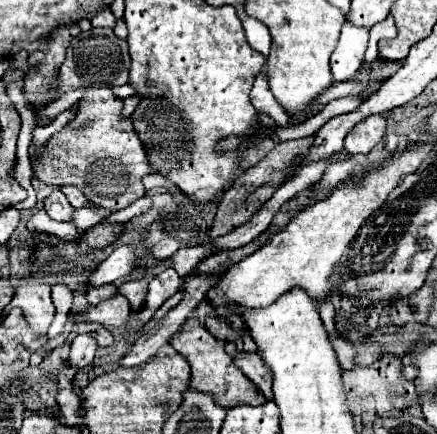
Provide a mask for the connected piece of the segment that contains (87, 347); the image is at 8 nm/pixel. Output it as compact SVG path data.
M78 334L70 344L68 362L78 366L78 368L84 368L84 366L92 364L96 348L98 348L98 344L96 344L96 338L92 334Z

